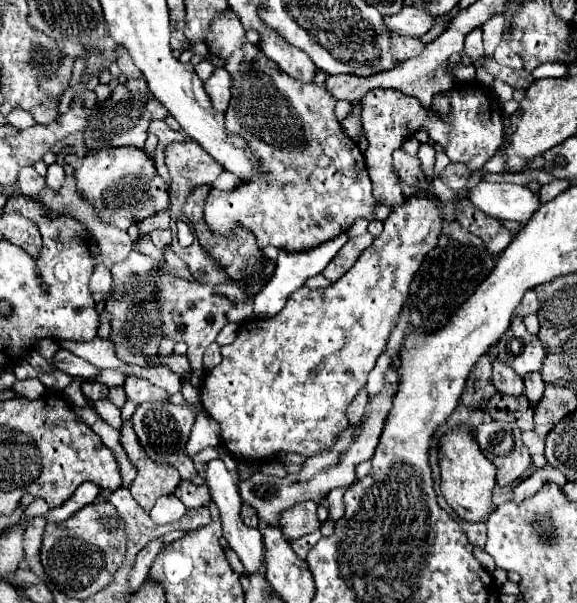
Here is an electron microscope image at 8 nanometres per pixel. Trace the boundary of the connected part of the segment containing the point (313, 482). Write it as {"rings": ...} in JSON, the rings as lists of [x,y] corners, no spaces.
{"rings":[[[392,367],[386,375],[386,389],[372,397],[368,401],[368,407],[366,407],[366,413],[364,413],[364,419],[360,423],[360,427],[348,427],[346,431],[340,433],[340,439],[336,439],[336,445],[320,455],[314,455],[314,457],[308,457],[306,463],[302,465],[302,471],[296,473],[296,475],[286,475],[286,477],[270,477],[270,475],[264,475],[260,471],[252,473],[248,479],[240,481],[238,483],[238,491],[240,491],[240,497],[244,503],[252,505],[258,513],[258,517],[272,525],[272,527],[282,527],[280,525],[280,515],[304,501],[304,499],[312,499],[316,503],[320,503],[320,499],[324,497],[324,493],[328,493],[330,489],[334,487],[348,487],[356,481],[354,477],[354,467],[360,463],[360,461],[366,461],[366,459],[372,459],[374,455],[374,449],[378,445],[378,437],[380,437],[380,431],[384,427],[384,419],[390,411],[390,403],[392,403],[392,395],[396,391],[396,369]]]}

